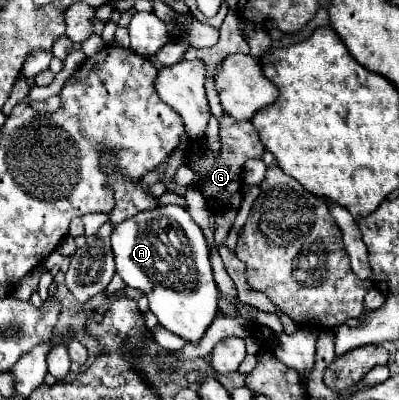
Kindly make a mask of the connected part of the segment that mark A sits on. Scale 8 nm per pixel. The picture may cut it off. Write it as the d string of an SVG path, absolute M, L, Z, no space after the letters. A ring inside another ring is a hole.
M159 205L151 211L141 211L135 217L125 219L123 223L113 227L111 243L113 243L117 273L123 277L127 287L141 289L147 295L149 309L159 319L159 323L165 329L183 337L185 341L191 341L191 343L199 341L217 315L219 289L213 281L205 235L201 227L191 219L187 209L181 205Z

